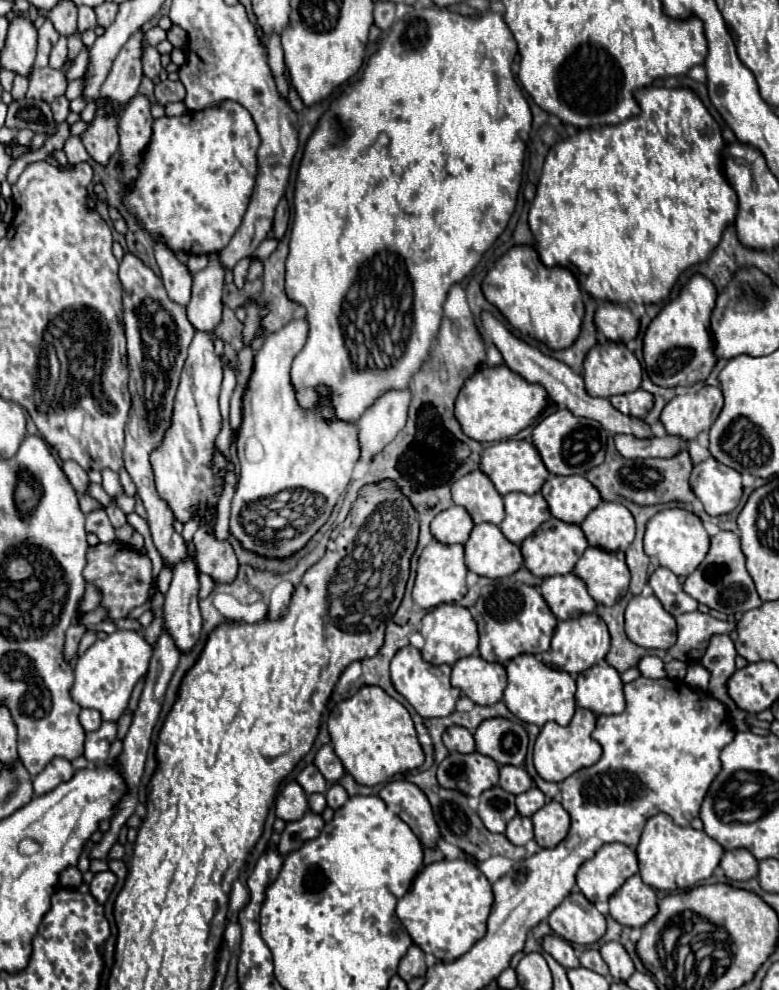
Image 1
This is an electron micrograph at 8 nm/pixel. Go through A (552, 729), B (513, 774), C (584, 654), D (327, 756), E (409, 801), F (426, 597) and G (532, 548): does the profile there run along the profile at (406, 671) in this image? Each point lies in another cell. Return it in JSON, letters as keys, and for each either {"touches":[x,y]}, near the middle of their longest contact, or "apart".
{"A":"apart","B":"apart","C":"apart","D":"apart","E":"apart","F":"apart","G":"apart"}

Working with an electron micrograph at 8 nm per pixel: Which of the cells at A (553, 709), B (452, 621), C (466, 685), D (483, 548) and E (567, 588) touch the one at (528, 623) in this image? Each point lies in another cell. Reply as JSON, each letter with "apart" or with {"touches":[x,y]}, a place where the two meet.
{"A":{"touches":[522,654]},"B":{"touches":[476,628]},"C":{"touches":[488,660]},"D":{"touches":[504,577]},"E":{"touches":[547,604]}}

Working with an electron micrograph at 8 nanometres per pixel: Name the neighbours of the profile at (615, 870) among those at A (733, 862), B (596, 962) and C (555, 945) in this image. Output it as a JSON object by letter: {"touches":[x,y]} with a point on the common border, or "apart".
{"A":"apart","B":"apart","C":"apart"}

